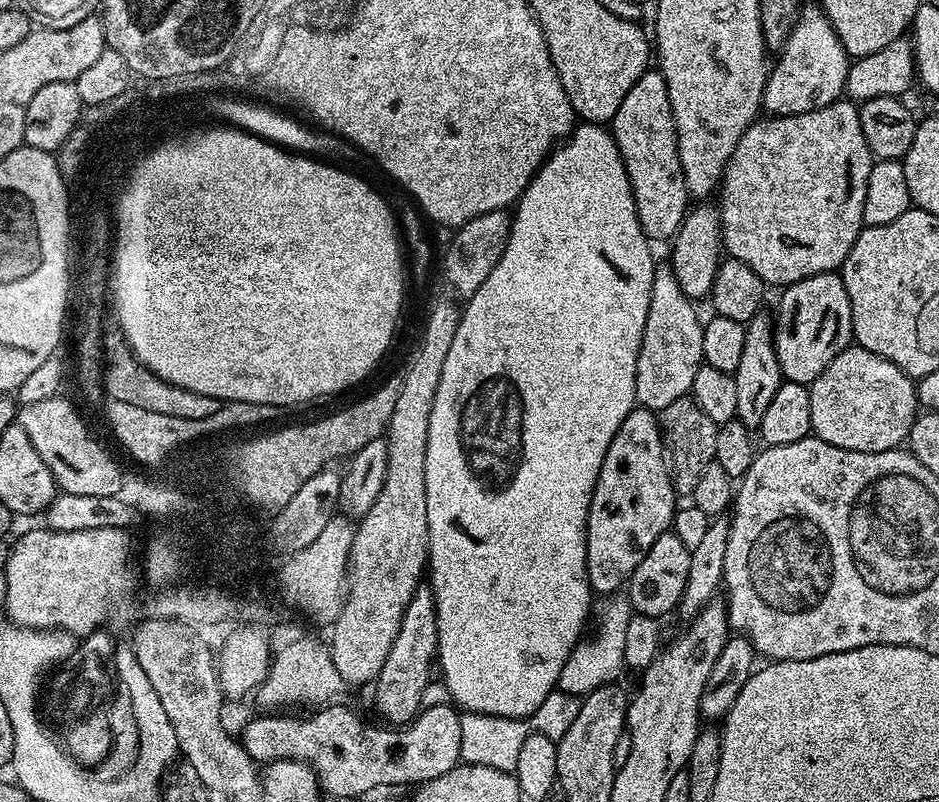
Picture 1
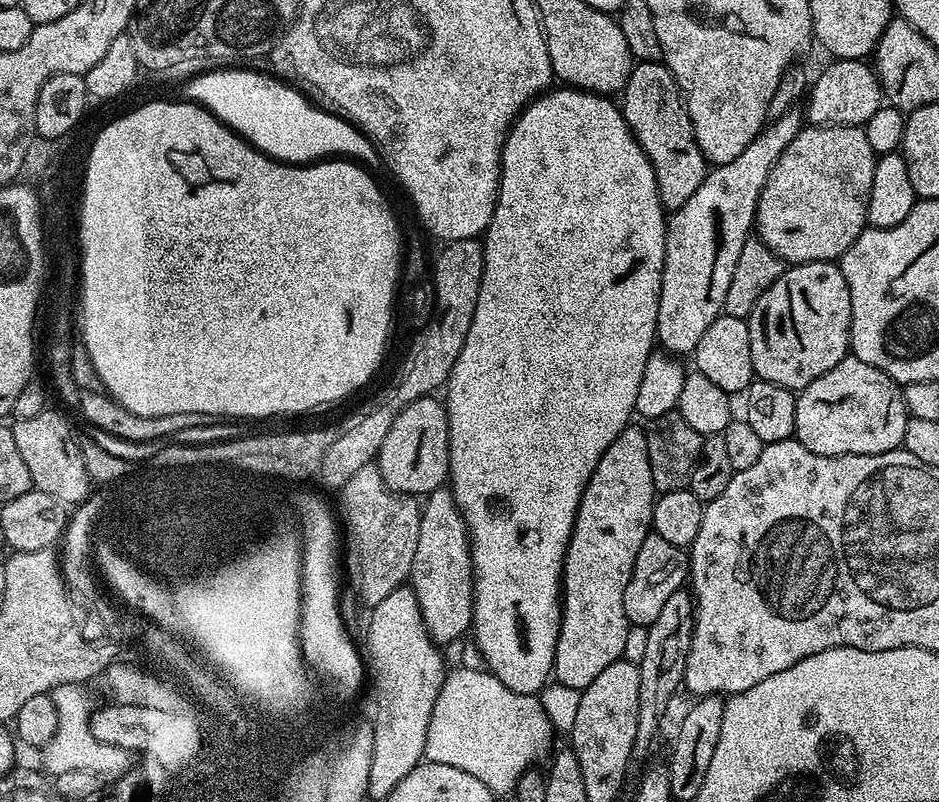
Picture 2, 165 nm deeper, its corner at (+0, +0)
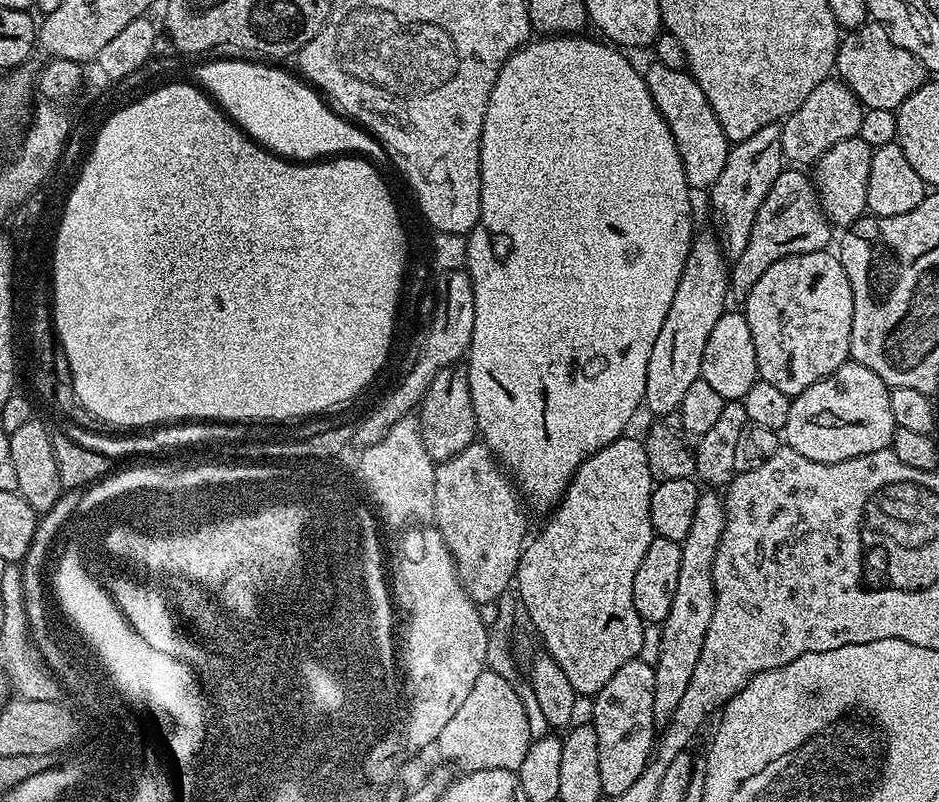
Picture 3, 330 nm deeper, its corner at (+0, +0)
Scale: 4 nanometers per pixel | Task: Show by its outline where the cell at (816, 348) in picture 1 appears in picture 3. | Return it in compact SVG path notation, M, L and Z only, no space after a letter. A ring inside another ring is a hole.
M831 251L811 252L787 256L758 282L754 282L754 290L743 301L744 317L750 322L750 334L754 334L754 354L756 355L756 370L759 379L770 382L770 386L782 390L782 394L794 397L805 392L814 382L826 378L838 366L849 363L850 360L850 330L854 314L854 298L850 290L850 282L846 278L846 270L842 266L839 255Z

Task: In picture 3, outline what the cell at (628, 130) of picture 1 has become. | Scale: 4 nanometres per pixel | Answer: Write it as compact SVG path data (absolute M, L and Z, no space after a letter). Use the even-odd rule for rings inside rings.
M652 62L648 69L645 67L642 75L658 110L664 115L664 121L674 134L674 142L678 146L678 154L686 170L689 189L711 189L718 174L722 174L722 169L726 166L730 142L714 110L710 110L710 102L706 102L702 86L698 86L691 72L670 70L670 66L662 66L659 62Z

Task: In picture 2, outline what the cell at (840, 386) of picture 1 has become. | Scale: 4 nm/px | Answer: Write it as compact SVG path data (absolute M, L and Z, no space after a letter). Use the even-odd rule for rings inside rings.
M849 354L842 362L838 362L838 366L826 370L822 378L814 378L810 386L799 389L796 398L794 436L802 446L806 446L806 450L814 450L814 454L877 456L883 452L897 451L903 445L909 419L901 385L889 378L882 370L870 366L870 362L862 362L856 356Z

